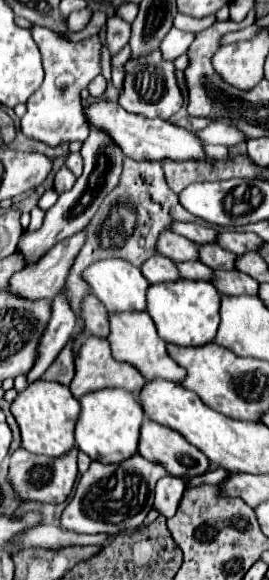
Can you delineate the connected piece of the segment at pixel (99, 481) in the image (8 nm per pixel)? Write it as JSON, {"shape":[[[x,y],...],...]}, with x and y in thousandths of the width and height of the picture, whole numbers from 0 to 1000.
{"shape":[[[520,783],[446,800],[342,797],[297,821],[275,855],[223,890],[223,907],[290,921],[439,921],[461,914],[498,914],[558,883],[572,866],[572,838],[610,817],[617,810],[595,800],[572,800]]]}

